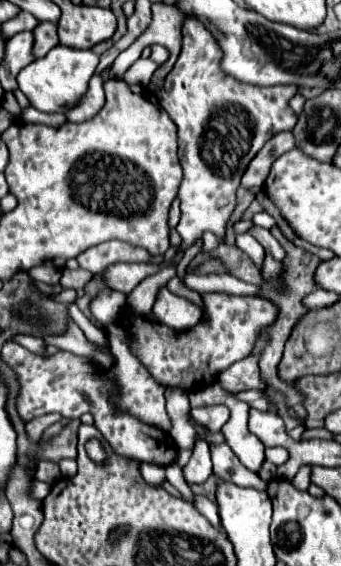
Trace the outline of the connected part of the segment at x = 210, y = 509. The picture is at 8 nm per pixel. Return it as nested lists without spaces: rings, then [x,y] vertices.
[[[196,495],[196,509],[212,523],[212,527],[214,529],[218,529],[218,531],[222,531],[222,523],[218,523],[218,507],[212,503],[212,501],[208,501],[206,497],[200,497],[200,495]]]

